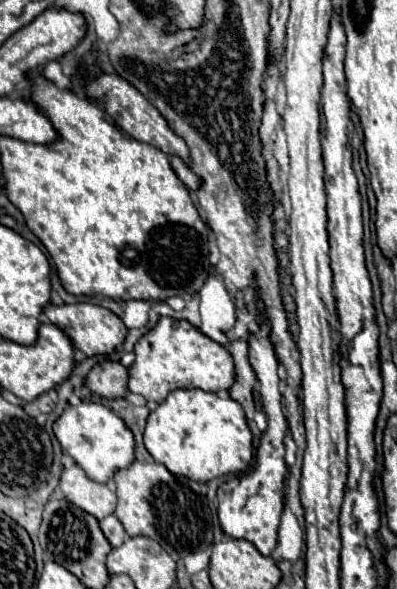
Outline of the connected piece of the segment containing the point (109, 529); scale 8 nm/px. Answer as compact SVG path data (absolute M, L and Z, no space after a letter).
M111 514L111 516L103 518L99 524L101 524L101 530L103 530L103 534L107 536L107 540L111 542L111 546L113 546L113 548L117 548L117 546L121 546L121 544L125 542L127 532L125 532L123 524L119 522L119 518L117 518L115 514Z

